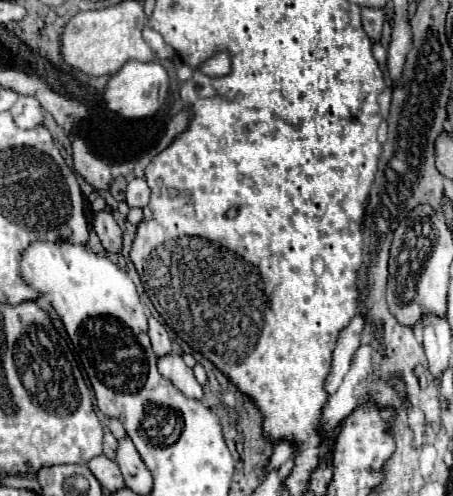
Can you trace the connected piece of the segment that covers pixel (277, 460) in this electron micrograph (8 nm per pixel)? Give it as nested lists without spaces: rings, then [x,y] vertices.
[[[289,441],[277,443],[275,449],[273,449],[273,455],[269,457],[269,463],[265,465],[265,473],[267,473],[267,471],[273,471],[273,469],[277,469],[277,467],[281,467],[281,465],[289,459],[291,453],[295,453],[295,447],[293,447]]]

